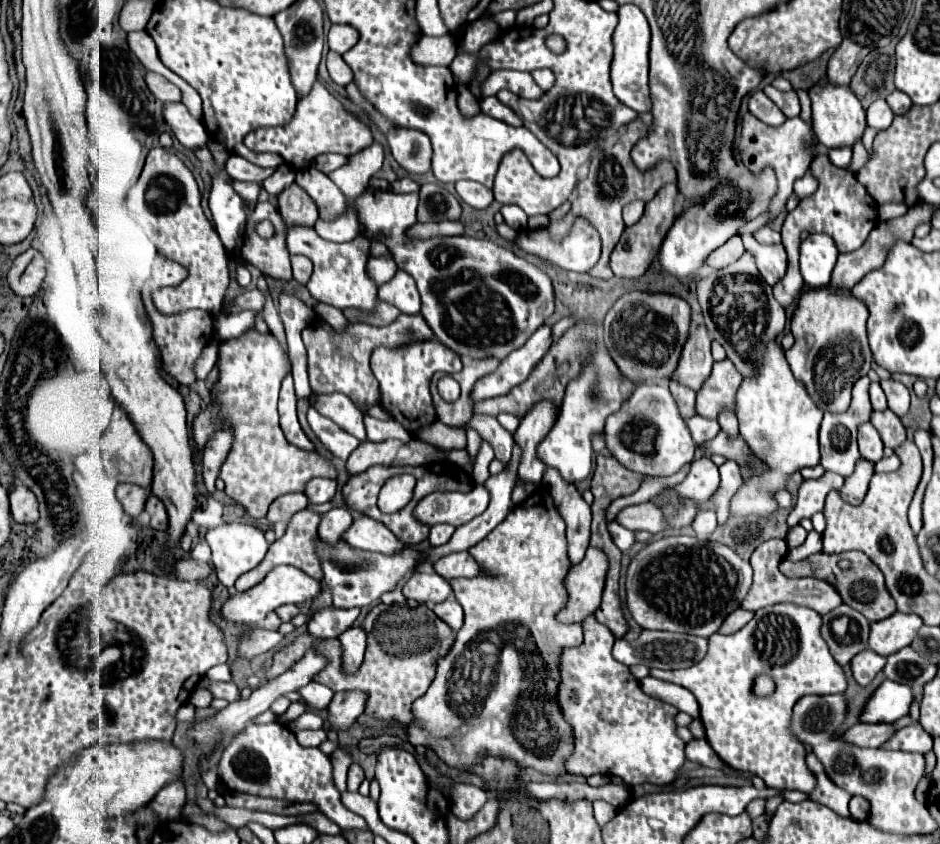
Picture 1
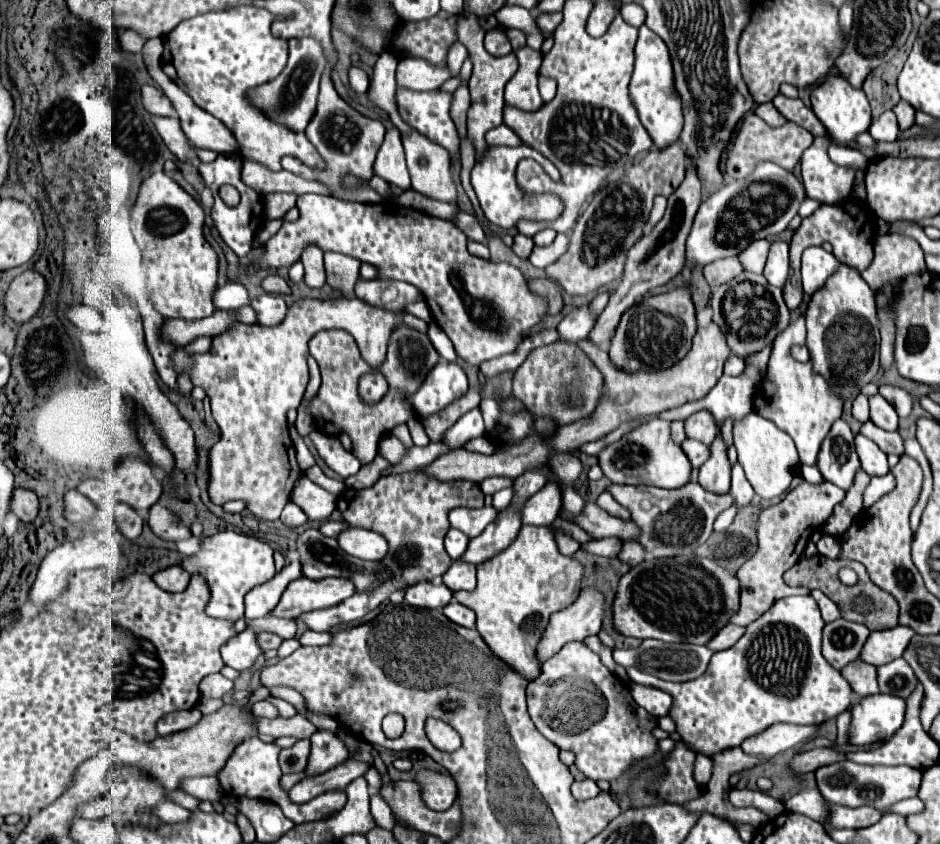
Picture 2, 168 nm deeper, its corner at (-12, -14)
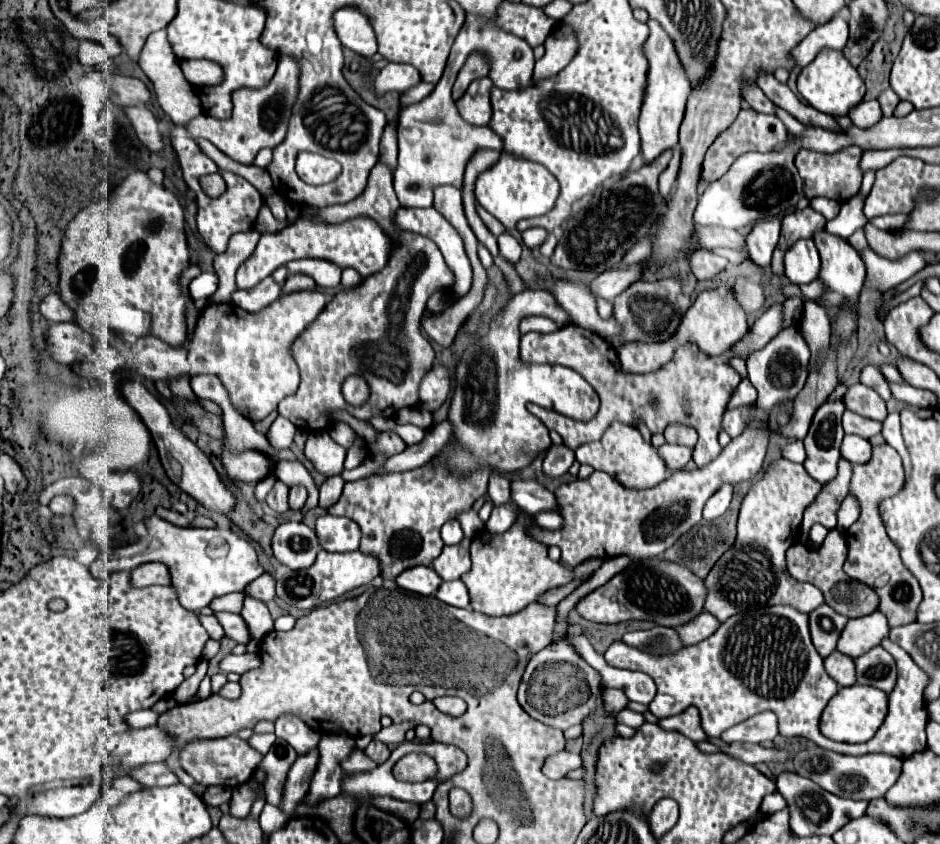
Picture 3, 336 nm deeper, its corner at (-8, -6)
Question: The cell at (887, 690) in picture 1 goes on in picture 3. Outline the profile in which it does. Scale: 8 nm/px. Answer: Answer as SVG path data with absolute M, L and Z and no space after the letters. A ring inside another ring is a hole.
M853 684L853 686L841 688L829 700L829 704L823 710L821 720L819 720L819 732L823 736L829 736L835 742L849 742L849 744L867 742L867 740L871 740L875 736L875 732L883 724L885 714L887 714L887 694L883 690Z

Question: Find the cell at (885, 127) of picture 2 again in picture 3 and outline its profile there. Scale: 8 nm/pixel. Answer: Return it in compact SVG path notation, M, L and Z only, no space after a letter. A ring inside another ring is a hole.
M869 100L869 102L859 102L855 108L851 108L851 112L847 114L853 122L853 126L859 128L871 128L873 124L877 124L877 120L883 116L879 112L879 102L877 100Z

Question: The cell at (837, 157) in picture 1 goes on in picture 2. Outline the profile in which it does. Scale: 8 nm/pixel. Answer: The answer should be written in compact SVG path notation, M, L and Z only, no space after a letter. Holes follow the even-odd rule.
M829 144L829 158L837 166L851 168L853 172L865 170L869 162L857 148L839 148L839 144Z

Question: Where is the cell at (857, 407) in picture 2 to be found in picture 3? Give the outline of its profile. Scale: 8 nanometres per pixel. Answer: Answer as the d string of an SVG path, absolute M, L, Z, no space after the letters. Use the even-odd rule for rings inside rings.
M825 402L815 412L809 432L803 438L807 458L803 462L805 472L825 484L835 478L837 462L839 462L839 444L843 440L843 428L839 424L843 414L843 402Z

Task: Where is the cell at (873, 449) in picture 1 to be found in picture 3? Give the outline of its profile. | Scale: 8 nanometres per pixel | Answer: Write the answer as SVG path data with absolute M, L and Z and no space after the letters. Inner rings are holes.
M845 434L843 442L841 442L841 456L845 460L849 460L851 464L867 462L869 456L871 456L871 444L865 438L861 438L861 436Z

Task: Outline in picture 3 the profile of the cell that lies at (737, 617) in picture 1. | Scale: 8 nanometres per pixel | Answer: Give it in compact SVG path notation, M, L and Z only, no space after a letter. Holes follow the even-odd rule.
M701 612L693 620L677 626L675 632L679 634L683 644L697 644L699 640L705 640L707 636L711 636L711 632L715 632L715 628L719 628L719 624L721 622L715 620L715 616L711 616L709 612Z

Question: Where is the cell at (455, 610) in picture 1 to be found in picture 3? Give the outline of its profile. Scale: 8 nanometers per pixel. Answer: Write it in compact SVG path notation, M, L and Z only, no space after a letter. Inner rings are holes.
M451 580L451 582L443 582L439 586L439 590L435 592L435 596L439 600L443 600L445 604L451 606L459 606L459 608L469 608L469 594L467 594L467 586L461 580Z

